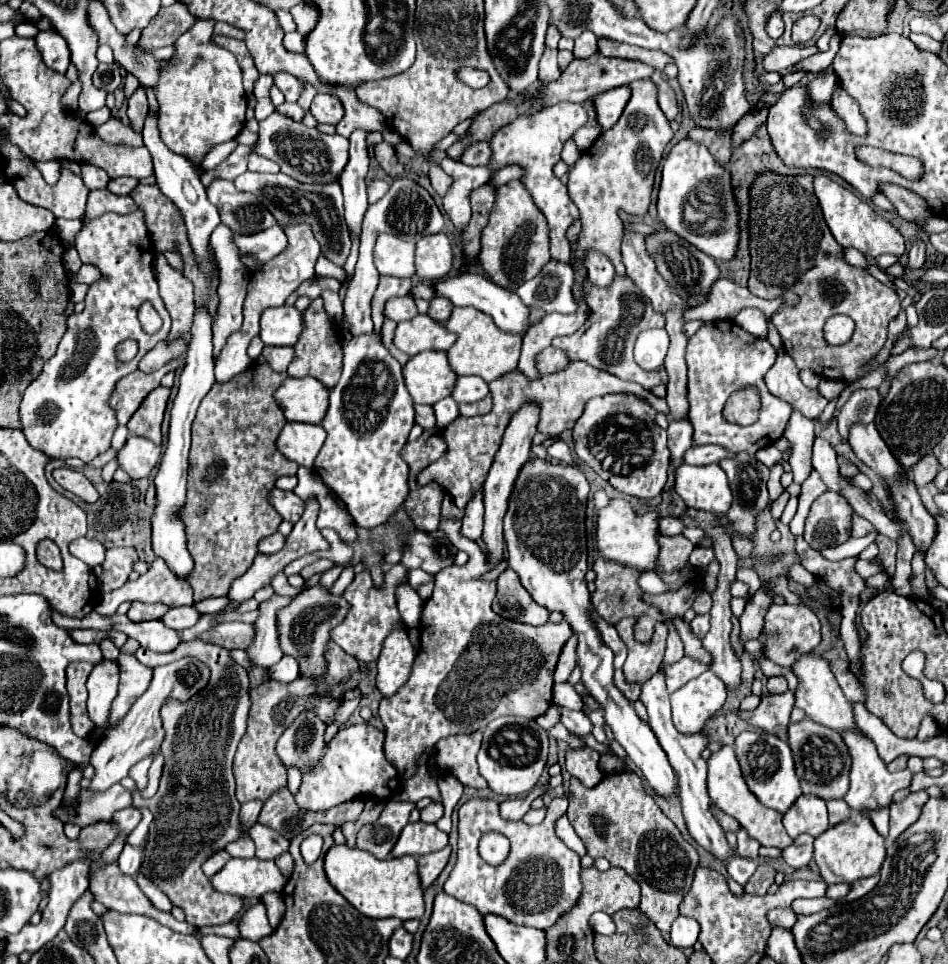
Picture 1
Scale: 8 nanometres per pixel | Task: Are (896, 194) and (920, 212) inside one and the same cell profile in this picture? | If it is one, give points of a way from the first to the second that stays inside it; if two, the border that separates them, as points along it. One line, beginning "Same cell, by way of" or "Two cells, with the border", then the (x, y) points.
Same cell, by way of (909, 199)

